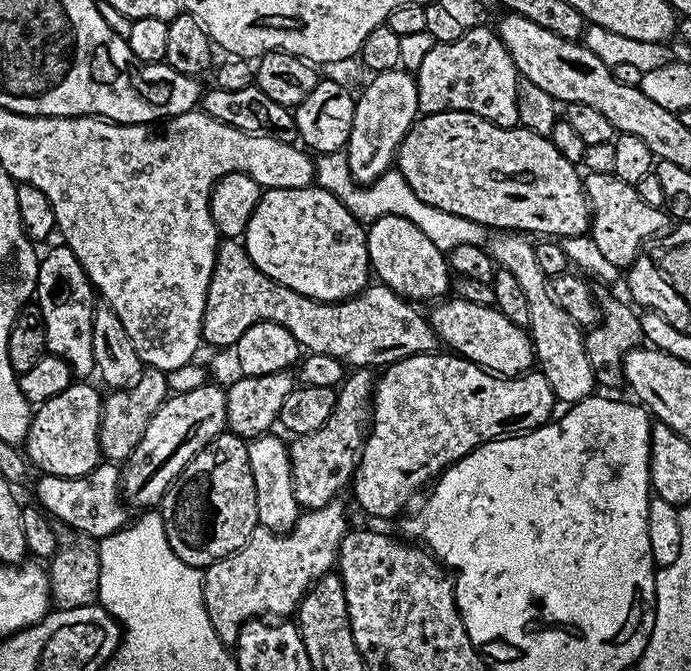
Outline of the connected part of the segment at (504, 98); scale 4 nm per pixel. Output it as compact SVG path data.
M469 27L463 34L449 44L431 45L432 49L420 60L420 72L415 73L416 86L420 90L420 112L469 112L478 114L503 128L519 125L518 118L518 73L506 46L499 35L488 28Z

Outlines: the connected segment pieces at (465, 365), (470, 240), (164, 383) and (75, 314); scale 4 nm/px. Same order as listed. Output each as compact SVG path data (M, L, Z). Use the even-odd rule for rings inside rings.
M429 354L427 356L402 358L398 362L387 365L387 367L379 373L378 379L375 381L372 390L370 423L366 429L364 446L360 450L358 475L354 480L354 488L356 484L356 500L372 516L398 515L399 512L411 502L412 495L414 495L419 488L425 487L424 489L427 489L444 469L449 468L454 461L460 460L466 454L470 454L479 444L485 444L488 440L498 440L502 436L530 432L532 429L539 428L541 424L549 423L549 421L553 419L554 413L552 413L552 407L557 407L558 401L555 394L550 390L550 382L546 382L546 378L540 371L529 370L519 376L505 378L489 372L487 368L482 368L479 364L465 360L463 356L455 354L447 354L448 356L440 355L441 354Z
M343 151L326 152L315 161L314 180L319 187L334 193L356 215L357 220L371 222L383 216L401 216L414 222L414 226L418 226L418 230L422 230L422 234L426 234L426 238L430 238L430 242L434 242L434 246L438 246L442 253L446 254L454 246L462 244L484 246L489 243L490 232L483 224L470 222L470 218L443 212L422 202L422 198L418 198L418 194L410 190L410 182L406 182L406 178L402 178L398 170L386 171L371 184L361 186L353 180L352 172L348 169L347 155Z
M145 367L137 384L129 388L109 391L103 397L104 405L100 419L101 457L117 466L127 462L130 454L134 454L138 442L142 442L142 434L146 434L146 426L150 426L150 418L154 418L154 414L158 414L158 410L169 395L168 373L150 367Z
M63 242L57 244L57 248L40 256L34 303L44 319L48 352L66 361L72 368L73 377L88 378L96 371L94 346L90 343L90 337L94 335L94 289L74 250L70 250Z

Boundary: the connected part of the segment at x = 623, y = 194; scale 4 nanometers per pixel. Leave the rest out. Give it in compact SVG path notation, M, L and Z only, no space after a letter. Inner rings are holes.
M588 172L583 182L590 213L590 237L597 254L608 264L620 270L627 269L628 265L635 262L641 248L665 231L665 209L647 205L637 194L636 185L622 182L622 178L614 174Z

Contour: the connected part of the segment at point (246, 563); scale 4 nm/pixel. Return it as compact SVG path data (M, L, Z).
M343 499L332 500L321 508L309 508L301 511L296 524L287 534L277 534L268 528L257 527L250 534L246 546L242 546L234 554L214 562L210 567L203 569L204 578L204 605L206 614L210 618L210 626L214 626L214 634L226 646L235 645L240 627L248 620L257 618L288 618L300 607L300 600L307 594L315 580L329 575L328 568L337 563L340 544L344 536L350 531L348 516L344 513Z

